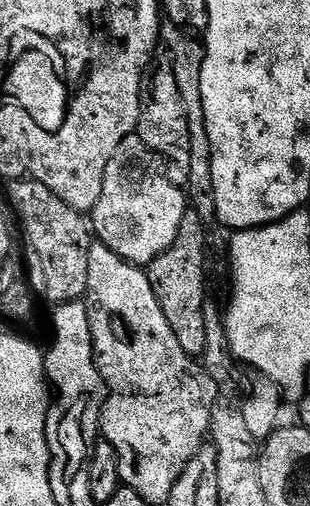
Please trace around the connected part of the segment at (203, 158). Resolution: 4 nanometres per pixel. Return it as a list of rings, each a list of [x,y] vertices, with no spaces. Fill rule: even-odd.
[[[171,24],[165,25],[162,30],[163,45],[168,45],[169,52],[173,54],[171,55],[174,59],[172,71],[174,80],[178,80],[178,93],[182,95],[182,105],[186,108],[186,124],[190,124],[190,176],[186,190],[190,195],[190,202],[196,215],[206,224],[212,224],[217,221],[217,217],[212,195],[212,149],[210,136],[206,132],[206,112],[202,108],[204,47],[191,37],[195,38],[191,33]]]

